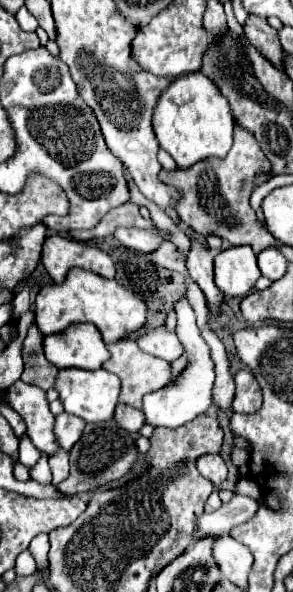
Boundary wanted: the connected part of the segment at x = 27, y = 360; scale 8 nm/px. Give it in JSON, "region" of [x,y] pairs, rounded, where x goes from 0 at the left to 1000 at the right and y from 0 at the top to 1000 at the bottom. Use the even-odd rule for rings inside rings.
{"region":[[[109,546],[96,552],[89,573],[75,579],[82,630],[68,640],[96,650],[130,650],[137,657],[171,657],[171,654],[184,654],[198,623],[157,610],[157,603],[143,596],[143,576],[150,576],[150,566],[123,552],[123,546]]]}

